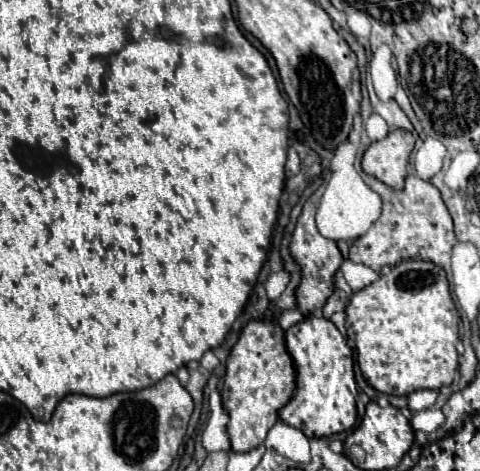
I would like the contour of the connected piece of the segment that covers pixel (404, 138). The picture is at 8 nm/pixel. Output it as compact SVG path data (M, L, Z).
M393 130L383 140L373 142L363 154L363 172L379 178L387 186L401 190L409 154L415 146L415 138L407 130Z

